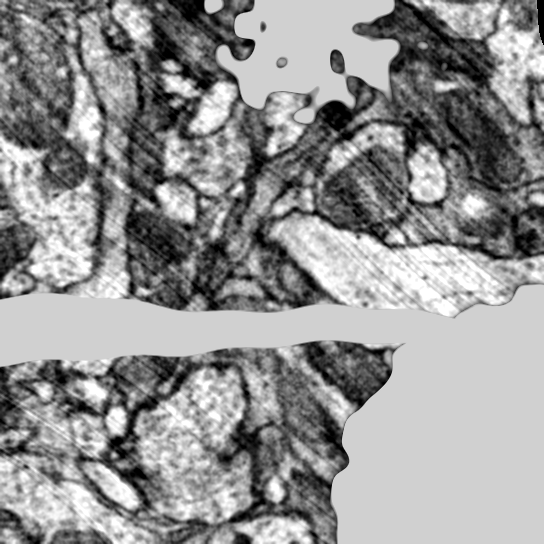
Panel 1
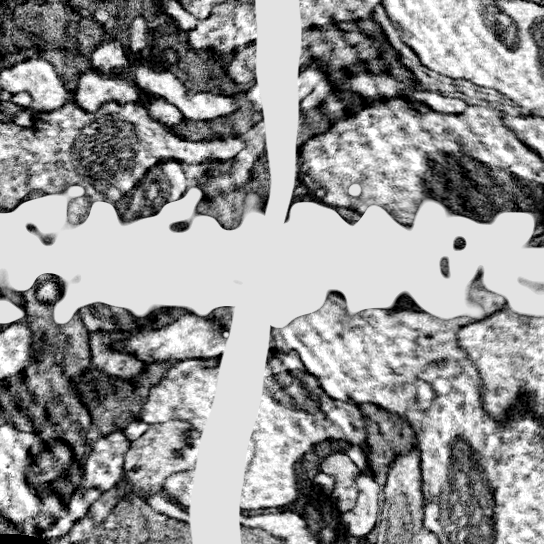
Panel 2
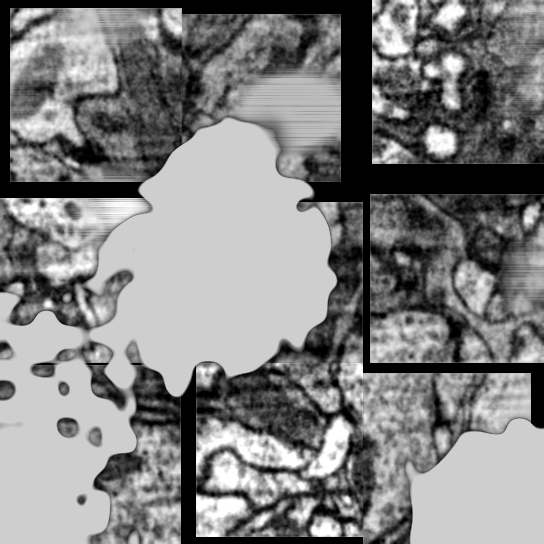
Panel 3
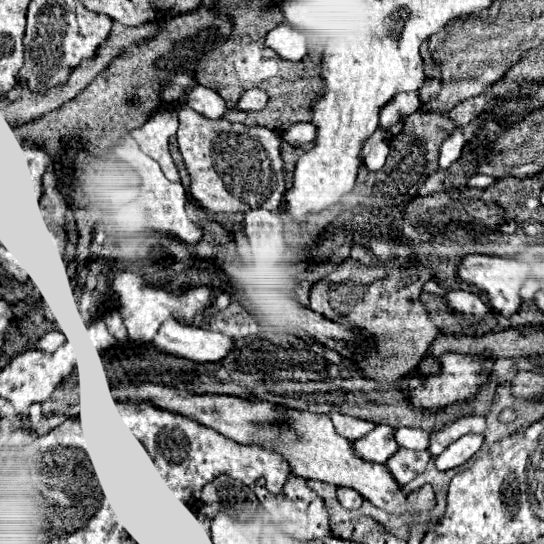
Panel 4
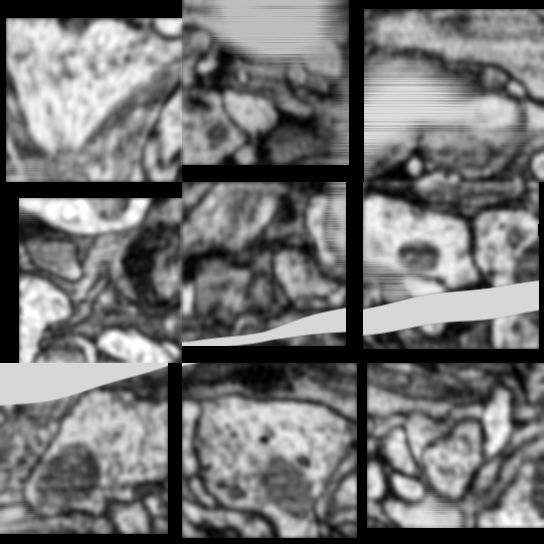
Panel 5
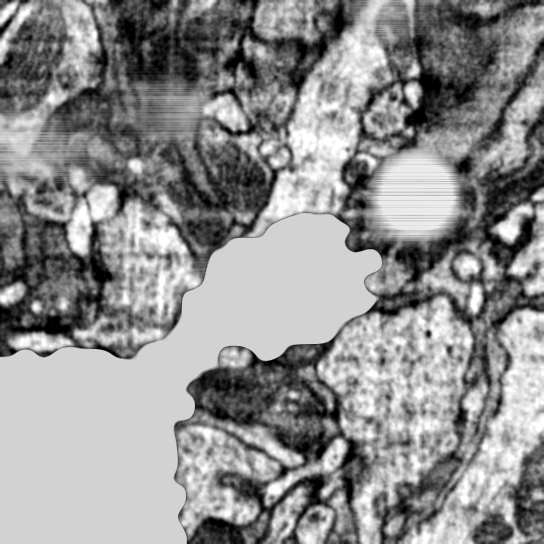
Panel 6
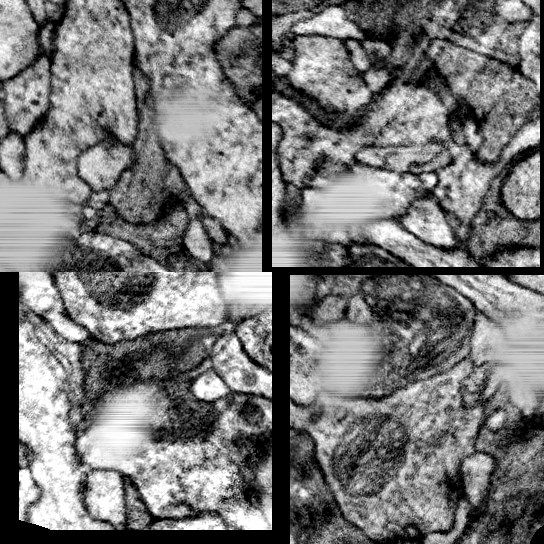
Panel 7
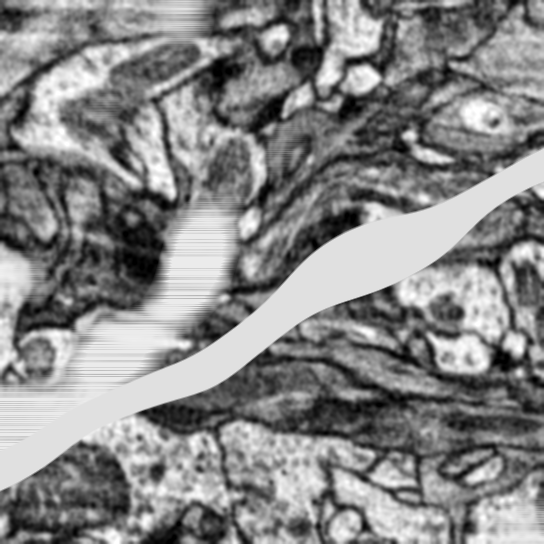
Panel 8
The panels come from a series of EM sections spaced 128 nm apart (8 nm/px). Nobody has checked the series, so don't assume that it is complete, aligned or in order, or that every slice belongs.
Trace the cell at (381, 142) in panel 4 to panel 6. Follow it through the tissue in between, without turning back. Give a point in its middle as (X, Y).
(365, 165)

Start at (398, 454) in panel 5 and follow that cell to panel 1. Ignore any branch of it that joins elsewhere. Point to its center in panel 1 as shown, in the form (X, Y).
(87, 393)

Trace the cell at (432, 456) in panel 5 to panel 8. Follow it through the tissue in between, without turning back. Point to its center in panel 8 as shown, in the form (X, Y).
(466, 462)

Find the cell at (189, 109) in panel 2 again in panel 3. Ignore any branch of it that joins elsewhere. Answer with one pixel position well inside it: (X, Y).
(475, 282)

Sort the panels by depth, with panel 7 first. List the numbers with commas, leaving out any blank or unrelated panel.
7, 2, 3, 6, 1, 4, 8, 5

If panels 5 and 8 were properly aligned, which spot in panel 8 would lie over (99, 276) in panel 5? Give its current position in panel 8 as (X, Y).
(84, 235)

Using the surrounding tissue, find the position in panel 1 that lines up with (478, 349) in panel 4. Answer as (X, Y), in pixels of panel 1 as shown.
(215, 495)

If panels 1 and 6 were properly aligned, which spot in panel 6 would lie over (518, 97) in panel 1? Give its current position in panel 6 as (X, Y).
(160, 0)

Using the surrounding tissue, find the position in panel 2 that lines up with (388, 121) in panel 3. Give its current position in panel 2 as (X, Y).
(136, 158)

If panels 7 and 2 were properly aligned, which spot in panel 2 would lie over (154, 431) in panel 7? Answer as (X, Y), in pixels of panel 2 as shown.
(328, 40)

